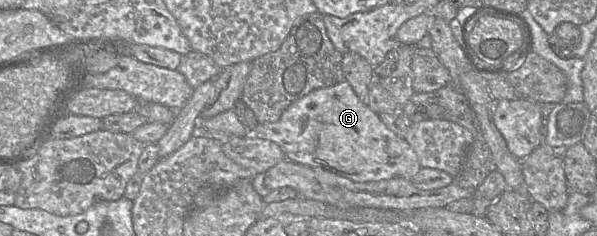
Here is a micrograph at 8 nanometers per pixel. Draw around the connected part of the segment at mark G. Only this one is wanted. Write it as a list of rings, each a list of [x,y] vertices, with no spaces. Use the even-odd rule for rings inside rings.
[[[344,80],[334,86],[311,91],[292,103],[281,117],[272,123],[259,123],[250,134],[279,145],[291,161],[329,170],[356,182],[388,180],[395,177],[413,178],[421,168],[418,157],[409,143],[392,132],[366,103],[361,101],[352,86]]]

